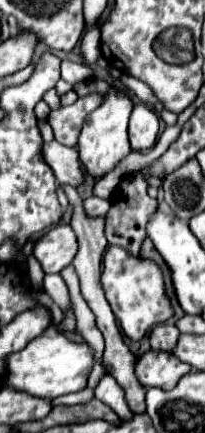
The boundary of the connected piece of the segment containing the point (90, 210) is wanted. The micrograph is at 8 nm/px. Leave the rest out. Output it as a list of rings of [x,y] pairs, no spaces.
[[[89,197],[89,199],[85,199],[83,205],[85,205],[87,215],[91,215],[91,217],[103,217],[109,211],[109,201],[101,199],[101,197]]]

